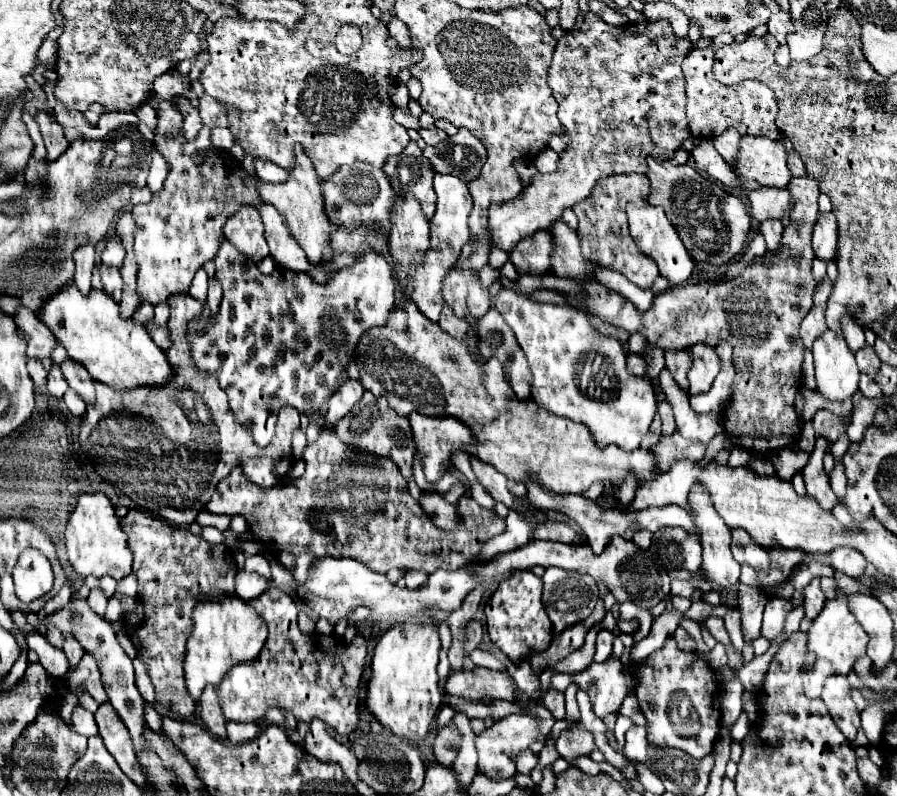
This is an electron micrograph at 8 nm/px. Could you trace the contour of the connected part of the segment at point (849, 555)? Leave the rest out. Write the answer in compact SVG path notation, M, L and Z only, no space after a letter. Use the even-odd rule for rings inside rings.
M837 548L831 552L831 566L851 578L859 578L865 572L865 558L853 548Z

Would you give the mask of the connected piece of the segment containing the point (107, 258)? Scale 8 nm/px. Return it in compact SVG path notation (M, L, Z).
M113 234L111 240L105 244L105 250L101 254L101 262L107 264L107 266L121 268L123 256L125 256L125 248L123 248L123 244L119 244L119 238Z

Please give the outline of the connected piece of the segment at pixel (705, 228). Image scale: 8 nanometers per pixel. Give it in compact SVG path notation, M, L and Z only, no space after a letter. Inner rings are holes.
M647 158L647 164L647 178L651 180L649 204L663 206L667 218L675 226L681 242L685 244L693 260L721 266L737 260L747 250L753 218L741 196L727 192L717 182L701 176L689 164L673 166L671 162L657 162L653 158Z

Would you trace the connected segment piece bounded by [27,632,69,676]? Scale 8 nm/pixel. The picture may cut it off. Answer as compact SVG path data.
M39 632L27 634L27 644L31 650L37 652L39 662L47 672L51 672L51 676L63 676L69 670L69 660L65 652L61 648L51 646Z

